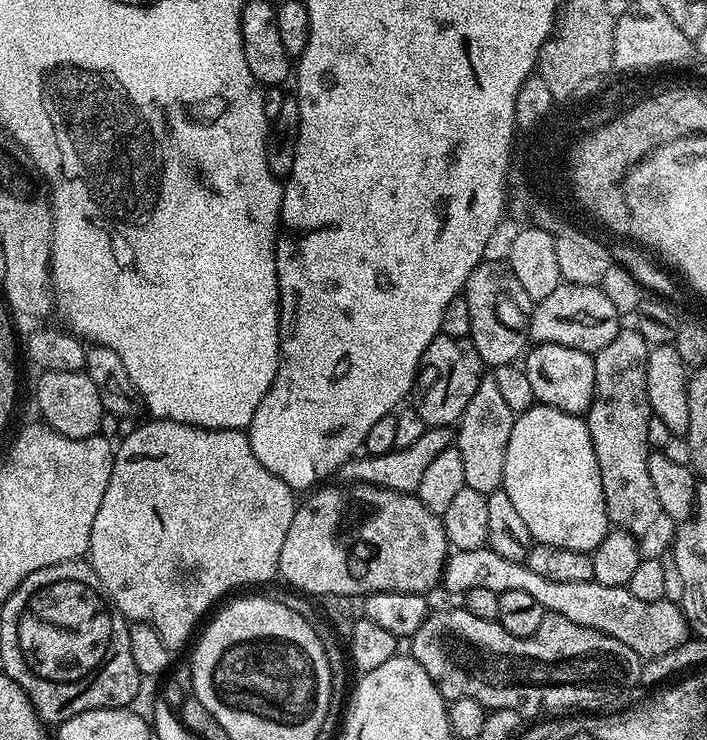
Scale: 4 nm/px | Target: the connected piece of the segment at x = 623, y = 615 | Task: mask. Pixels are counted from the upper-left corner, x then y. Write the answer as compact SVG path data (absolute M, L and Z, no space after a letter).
M487 546L478 550L453 551L444 564L442 584L456 594L474 590L474 586L482 586L485 590L499 593L506 590L522 590L525 594L531 594L536 601L542 602L545 613L570 618L570 622L578 622L578 626L586 626L610 638L618 638L618 642L626 642L626 646L630 646L630 650L634 650L634 654L644 660L670 654L670 650L677 648L690 636L683 607L676 602L671 604L671 599L638 602L638 598L634 598L634 594L630 594L627 587L602 586L595 580L550 582L550 578L534 574L534 570L530 570L527 563L510 562L510 558L494 554L494 550Z

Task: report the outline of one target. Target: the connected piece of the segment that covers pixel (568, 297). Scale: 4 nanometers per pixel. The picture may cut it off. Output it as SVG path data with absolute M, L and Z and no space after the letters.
M560 283L547 298L535 301L528 327L529 341L536 344L561 344L574 350L597 353L622 331L622 313L598 286Z

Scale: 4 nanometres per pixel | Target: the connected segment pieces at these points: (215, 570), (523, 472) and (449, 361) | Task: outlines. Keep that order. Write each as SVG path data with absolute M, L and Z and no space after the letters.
M155 418L149 421L149 424L138 425L121 444L115 445L110 482L106 486L106 494L102 494L102 506L98 506L98 514L94 514L94 526L90 530L86 556L94 574L98 574L106 594L112 599L112 604L123 614L125 620L137 624L148 624L156 631L158 638L162 638L162 642L169 650L176 650L188 639L189 641L193 639L198 625L205 619L204 611L219 596L224 596L231 588L240 588L243 584L264 584L267 580L277 579L282 542L286 542L286 530L290 530L290 522L294 522L298 496L293 488L286 486L286 482L282 482L282 478L270 474L270 470L266 470L266 466L262 466L262 462L254 458L254 450L248 441L247 431L239 428L230 430L195 428L182 422Z
M539 402L527 408L525 412L519 413L514 422L514 430L510 430L510 442L506 446L506 470L504 471L502 490L506 494L510 494L510 499L513 500L514 506L518 509L518 515L522 517L522 522L526 522L526 530L530 530L532 539L537 544L549 544L566 550L578 550L590 554L600 545L602 538L610 531L608 511L602 494L602 474L598 474L598 458L594 454L588 422L584 416L575 416L569 412L558 410L554 406L546 406Z
M443 334L434 338L420 359L420 368L416 371L414 385L414 407L423 418L425 425L434 428L446 428L455 425L466 410L478 382L485 375L486 365L480 361L478 350L471 339L455 340Z

